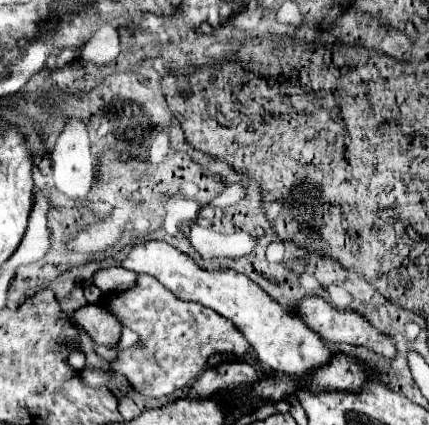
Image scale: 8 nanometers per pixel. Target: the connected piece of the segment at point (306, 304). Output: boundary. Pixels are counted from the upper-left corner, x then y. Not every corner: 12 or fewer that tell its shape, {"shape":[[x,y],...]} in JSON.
{"shape":[[320,297],[298,303],[298,317],[328,347],[364,345],[394,357],[390,337],[358,313]]}

